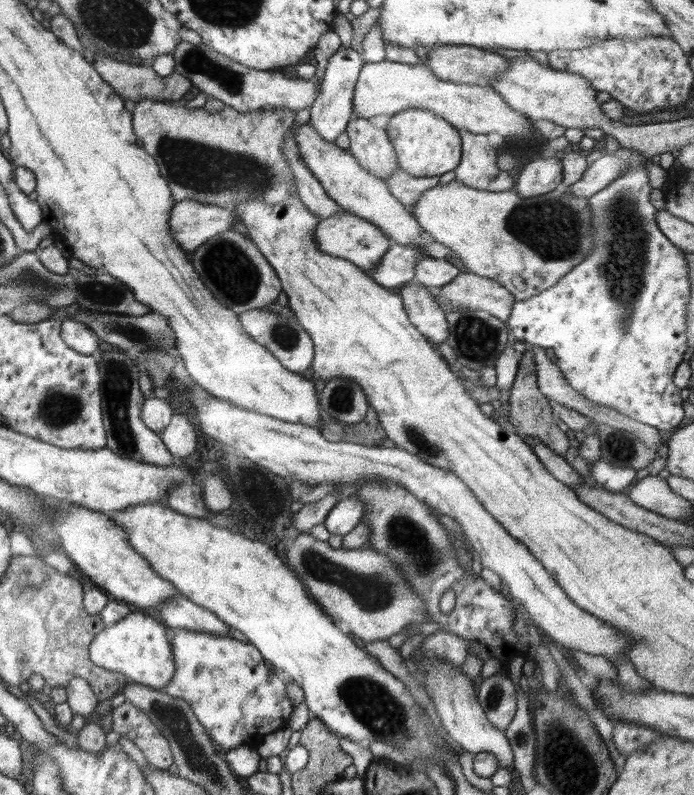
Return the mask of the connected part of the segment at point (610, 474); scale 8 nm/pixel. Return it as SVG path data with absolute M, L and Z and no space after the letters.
M600 458L591 464L589 474L597 486L615 493L625 492L636 480L636 470L626 466L614 466Z

